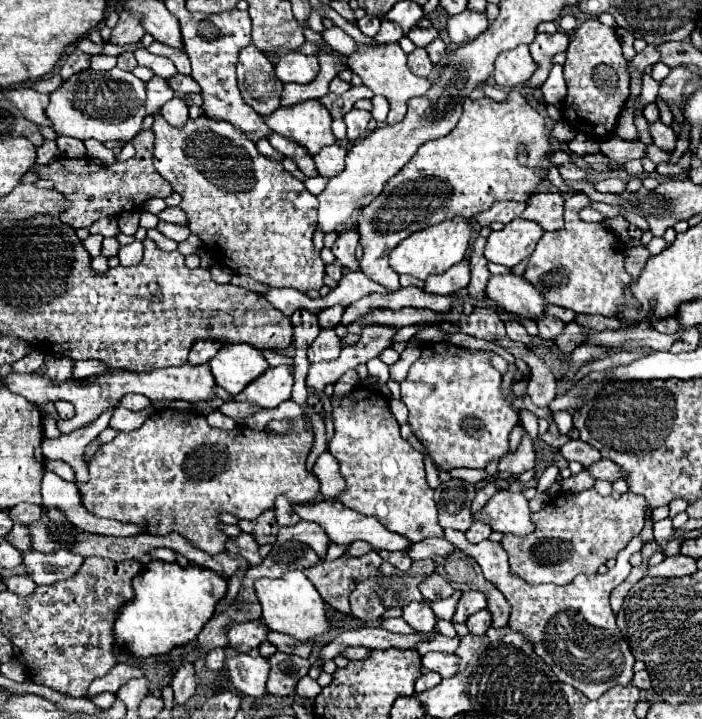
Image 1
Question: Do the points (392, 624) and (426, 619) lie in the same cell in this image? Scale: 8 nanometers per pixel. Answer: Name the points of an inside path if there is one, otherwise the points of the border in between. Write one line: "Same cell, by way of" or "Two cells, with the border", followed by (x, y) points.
Two cells, with the border (402, 617), (403, 620), (406, 620), (407, 624), (409, 624), (411, 628), (414, 628), (418, 633)

